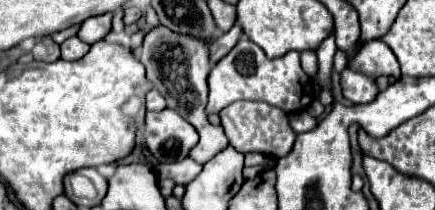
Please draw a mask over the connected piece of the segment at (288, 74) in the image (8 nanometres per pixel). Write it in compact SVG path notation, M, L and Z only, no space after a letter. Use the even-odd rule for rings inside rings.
M242 36L238 44L210 70L208 76L208 104L206 114L218 114L232 102L238 100L256 100L266 102L270 106L282 108L284 112L298 112L304 110L314 100L314 84L310 76L300 66L300 54L290 52L282 58L266 58L264 50L258 48L250 38Z

